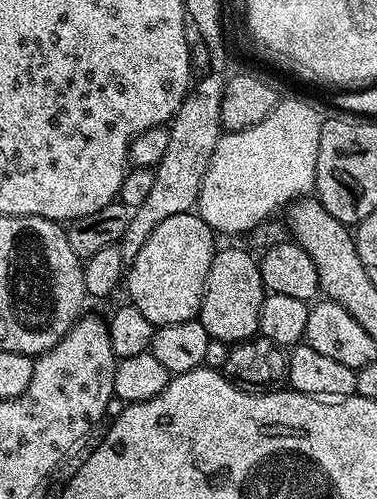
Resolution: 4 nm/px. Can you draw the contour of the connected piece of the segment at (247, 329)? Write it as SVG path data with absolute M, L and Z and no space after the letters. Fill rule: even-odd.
M225 248L222 252L220 249L213 254L199 319L214 341L244 342L254 339L259 332L259 310L267 289L261 281L261 266L254 253L242 248Z

